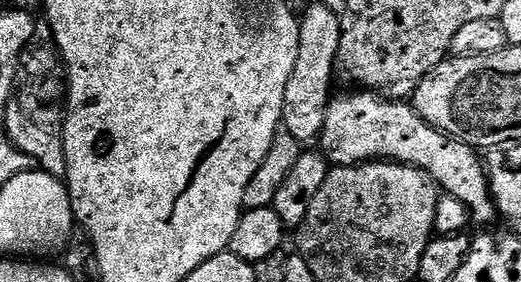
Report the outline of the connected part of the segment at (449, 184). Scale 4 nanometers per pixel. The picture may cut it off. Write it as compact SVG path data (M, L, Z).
M370 91L332 96L325 115L325 127L317 138L318 148L332 166L357 165L361 161L400 161L425 170L442 192L457 195L471 210L474 224L487 227L497 217L489 173L479 157L463 141L442 133L430 121L424 121L410 104L399 99L384 99Z

